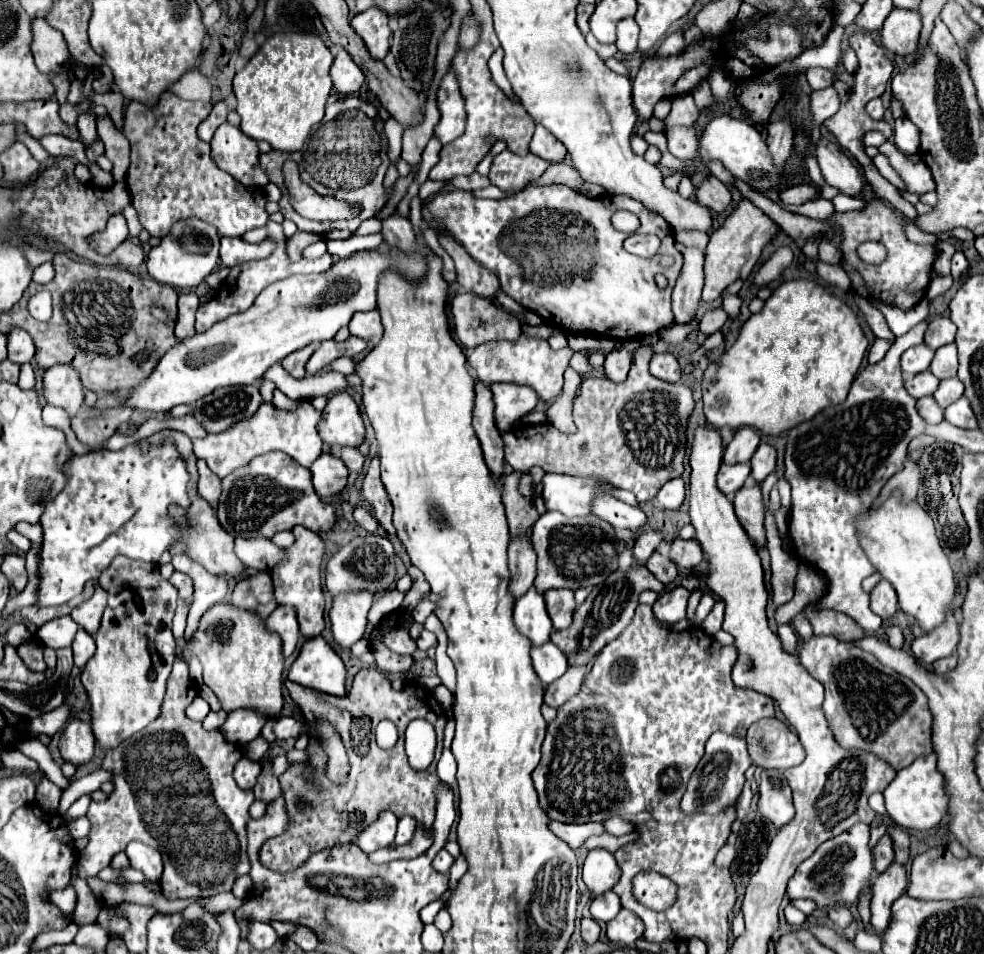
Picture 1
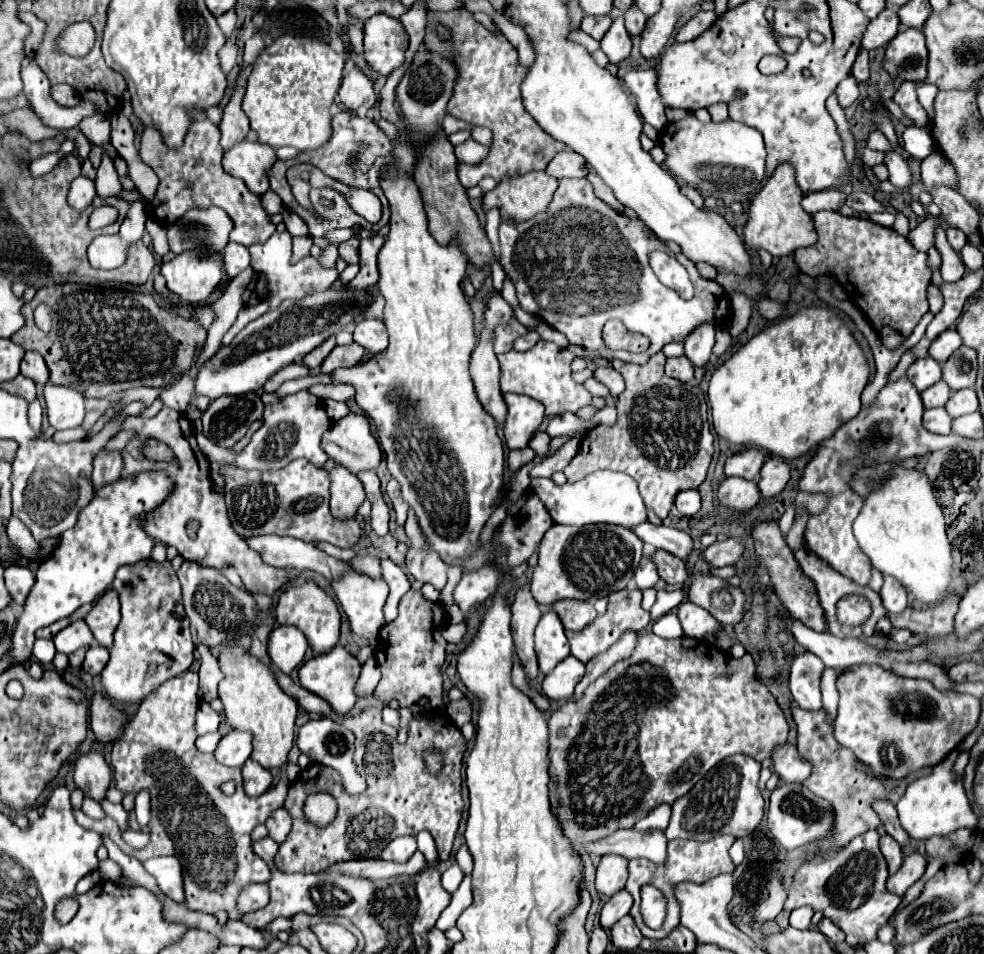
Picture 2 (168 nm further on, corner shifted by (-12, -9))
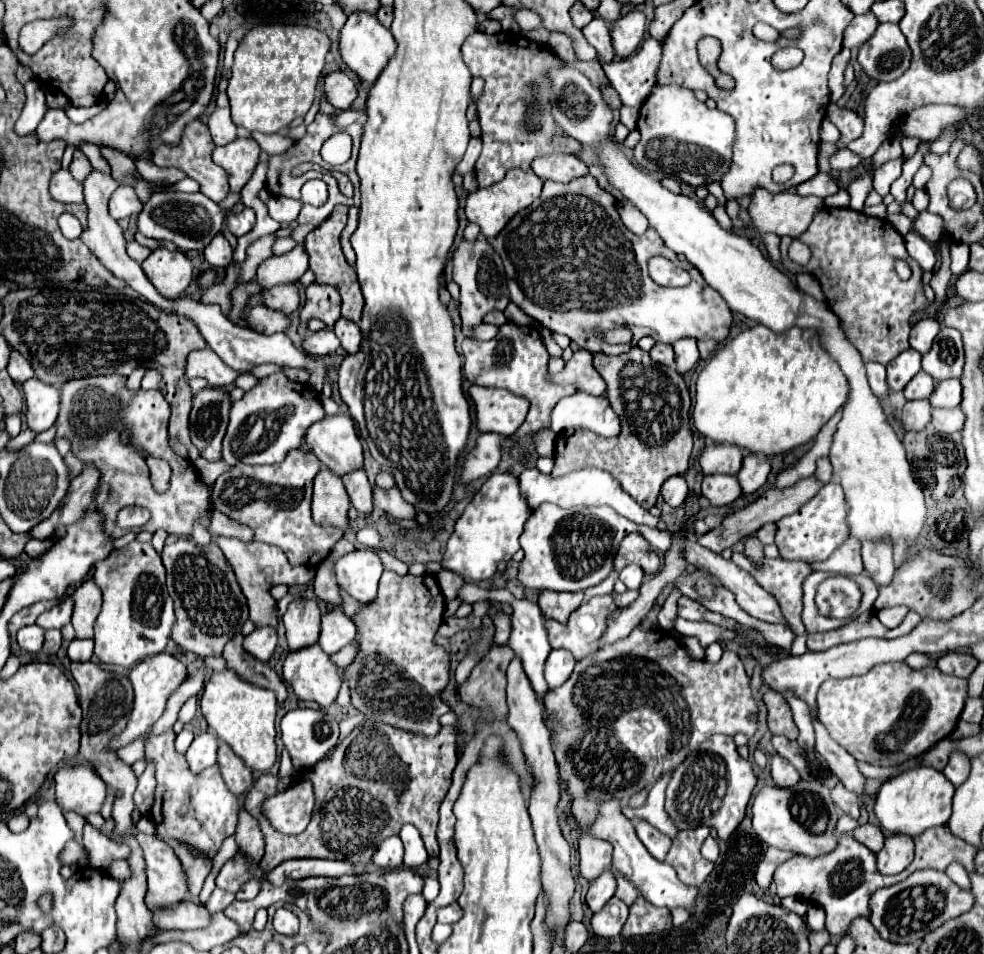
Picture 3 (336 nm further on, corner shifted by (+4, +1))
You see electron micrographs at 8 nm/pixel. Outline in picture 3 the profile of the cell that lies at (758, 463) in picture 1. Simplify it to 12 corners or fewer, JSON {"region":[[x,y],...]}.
{"region":[[760,454],[744,456],[738,482],[744,494],[756,492],[770,474]]}

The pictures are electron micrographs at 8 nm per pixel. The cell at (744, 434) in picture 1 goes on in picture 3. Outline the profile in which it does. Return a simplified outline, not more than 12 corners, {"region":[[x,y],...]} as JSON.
{"region":[[734,444],[706,446],[704,474],[736,474],[742,450]]}

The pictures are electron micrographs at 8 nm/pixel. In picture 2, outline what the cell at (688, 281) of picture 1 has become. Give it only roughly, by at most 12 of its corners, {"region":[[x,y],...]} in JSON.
{"region":[[702,324],[684,342],[684,354],[702,368],[712,356],[714,328]]}

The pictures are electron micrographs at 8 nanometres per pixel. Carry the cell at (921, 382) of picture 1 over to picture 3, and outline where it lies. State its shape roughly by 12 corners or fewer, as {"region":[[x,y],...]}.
{"region":[[920,370],[904,388],[906,400],[928,398],[934,390],[930,374]]}

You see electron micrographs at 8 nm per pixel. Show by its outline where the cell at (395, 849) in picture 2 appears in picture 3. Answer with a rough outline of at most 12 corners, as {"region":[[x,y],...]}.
{"region":[[400,836],[386,838],[374,852],[380,868],[402,866]]}

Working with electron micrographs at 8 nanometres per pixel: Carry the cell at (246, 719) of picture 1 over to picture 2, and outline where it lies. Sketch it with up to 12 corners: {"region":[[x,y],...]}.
{"region":[[230,730],[216,746],[218,764],[240,768],[252,734]]}

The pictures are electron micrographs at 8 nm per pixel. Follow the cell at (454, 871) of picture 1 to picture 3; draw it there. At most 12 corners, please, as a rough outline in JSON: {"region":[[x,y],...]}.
{"region":[[456,904],[438,910],[438,922],[454,924],[462,918]]}

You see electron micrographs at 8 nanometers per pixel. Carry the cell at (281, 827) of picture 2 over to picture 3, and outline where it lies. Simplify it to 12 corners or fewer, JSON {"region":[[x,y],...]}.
{"region":[[240,812],[236,842],[258,862],[264,854],[264,836],[258,820]]}

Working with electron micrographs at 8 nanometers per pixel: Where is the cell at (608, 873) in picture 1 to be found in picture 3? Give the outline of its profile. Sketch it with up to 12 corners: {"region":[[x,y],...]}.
{"region":[[584,834],[580,874],[592,882],[612,864],[612,844]]}

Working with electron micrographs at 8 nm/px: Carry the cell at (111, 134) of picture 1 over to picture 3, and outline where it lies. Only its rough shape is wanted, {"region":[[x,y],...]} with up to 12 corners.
{"region":[[18,64],[16,78],[26,93],[16,122],[18,134],[30,134],[48,110],[40,80]]}

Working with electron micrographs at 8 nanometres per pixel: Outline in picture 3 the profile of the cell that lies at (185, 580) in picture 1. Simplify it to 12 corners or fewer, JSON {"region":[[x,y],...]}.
{"region":[[168,536],[172,640],[222,656],[248,620],[222,550]]}

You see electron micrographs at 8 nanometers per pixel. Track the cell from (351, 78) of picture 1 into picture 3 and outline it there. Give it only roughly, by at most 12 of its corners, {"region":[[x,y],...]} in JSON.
{"region":[[336,70],[326,74],[324,88],[336,110],[346,110],[358,96],[356,80]]}

